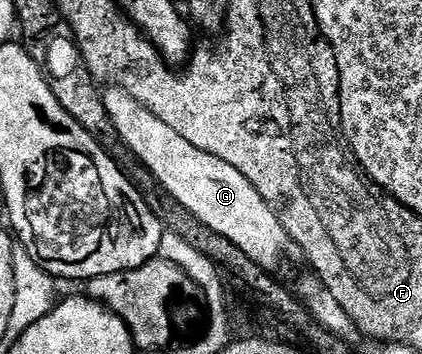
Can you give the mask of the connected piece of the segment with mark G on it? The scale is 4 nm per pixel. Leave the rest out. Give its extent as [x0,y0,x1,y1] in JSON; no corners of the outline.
[102,85,292,269]

